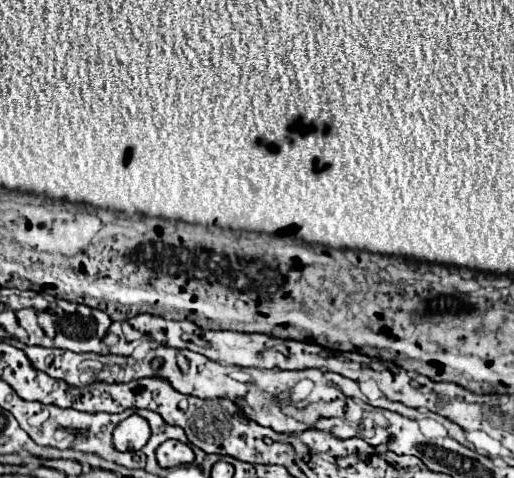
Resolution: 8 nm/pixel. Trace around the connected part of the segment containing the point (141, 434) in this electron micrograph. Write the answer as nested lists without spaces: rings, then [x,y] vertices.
[[[132,415],[116,425],[112,441],[118,451],[138,451],[148,443],[148,439],[150,439],[148,421],[138,415]]]

